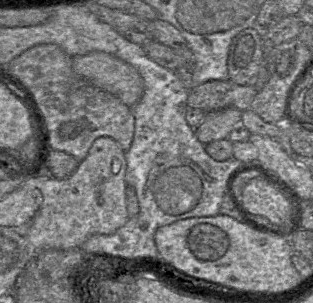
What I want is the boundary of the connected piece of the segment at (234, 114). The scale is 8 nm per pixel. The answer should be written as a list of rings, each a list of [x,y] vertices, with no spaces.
[[[224,108],[206,112],[202,122],[194,128],[196,138],[202,144],[227,139],[229,133],[241,123],[242,111]]]

